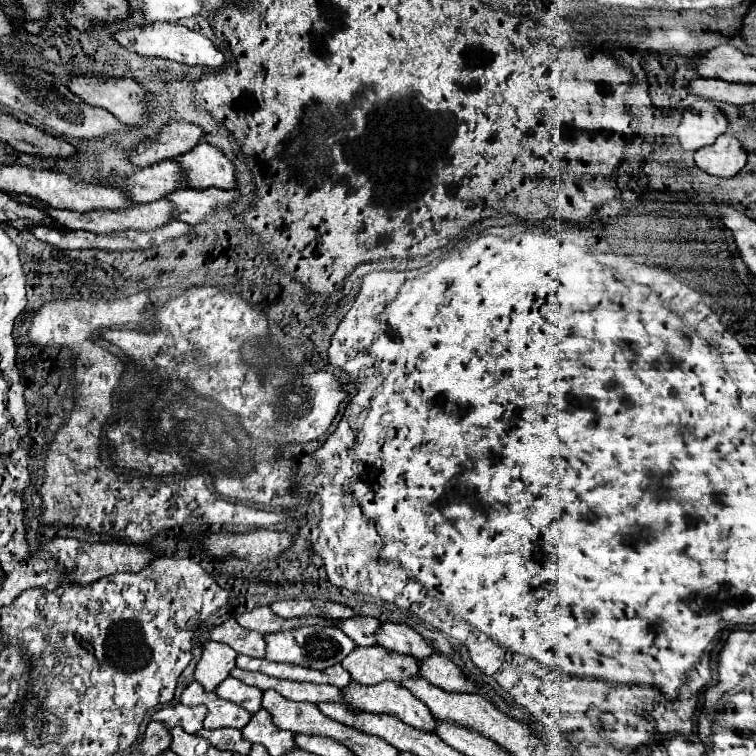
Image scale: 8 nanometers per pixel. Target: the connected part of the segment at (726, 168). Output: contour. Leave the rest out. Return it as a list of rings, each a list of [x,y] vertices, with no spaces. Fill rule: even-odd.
[[[719,135],[713,145],[695,151],[695,163],[709,175],[735,177],[747,163],[747,151],[733,135]]]

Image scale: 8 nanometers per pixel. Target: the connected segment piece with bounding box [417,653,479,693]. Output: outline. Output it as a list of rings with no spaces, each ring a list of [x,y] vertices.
[[[433,653],[419,663],[419,673],[429,683],[437,687],[445,687],[445,691],[459,691],[459,693],[479,693],[479,687],[473,685],[455,663],[451,663],[445,655]]]

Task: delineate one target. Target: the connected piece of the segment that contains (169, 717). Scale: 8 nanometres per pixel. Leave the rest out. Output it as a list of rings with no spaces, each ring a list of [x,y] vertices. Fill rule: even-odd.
[[[179,703],[179,705],[163,707],[163,709],[155,711],[151,719],[167,725],[169,729],[181,727],[185,733],[197,733],[203,727],[205,713],[207,713],[205,707],[199,707],[199,705],[195,705],[195,707],[183,707]]]

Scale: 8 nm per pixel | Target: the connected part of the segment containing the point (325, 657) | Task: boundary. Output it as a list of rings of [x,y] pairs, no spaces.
[[[305,625],[289,631],[275,631],[263,635],[267,643],[265,659],[277,661],[277,663],[295,663],[295,665],[307,665],[313,669],[327,669],[331,665],[341,663],[353,649],[355,643],[337,627],[315,627],[315,625]]]

